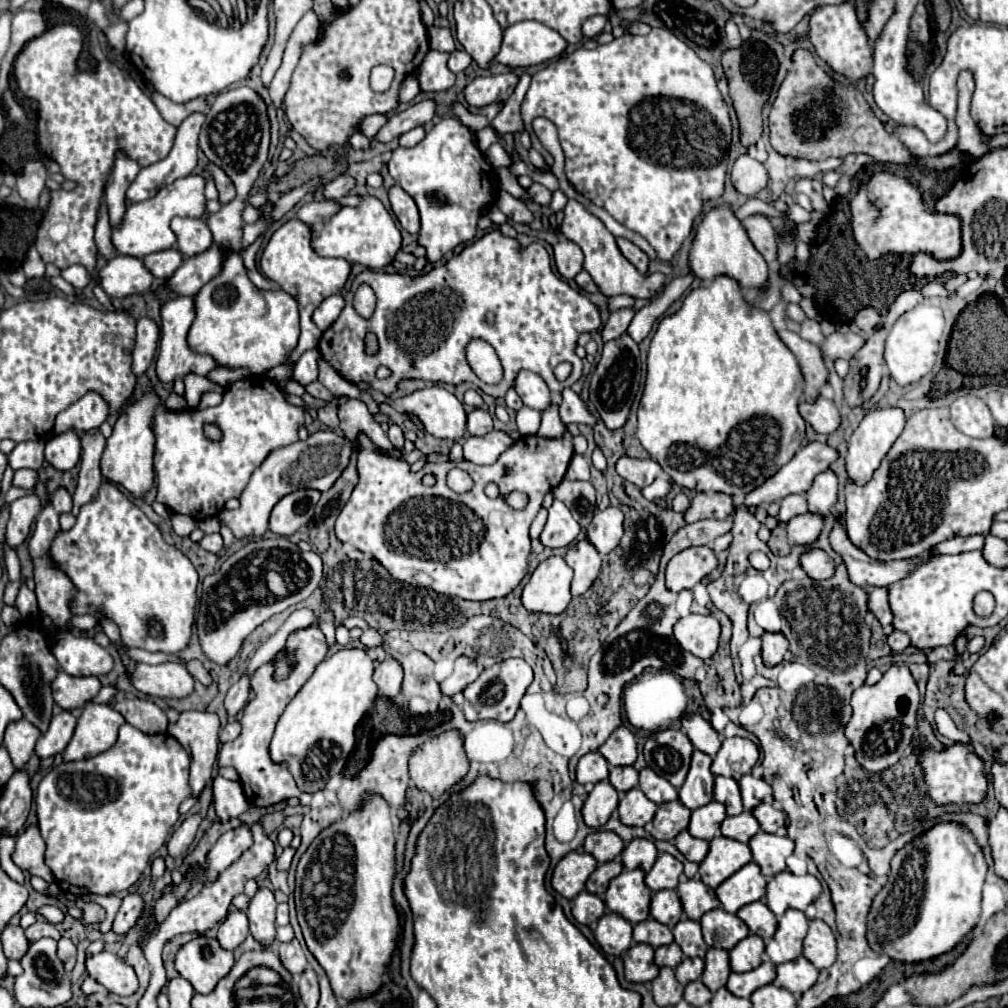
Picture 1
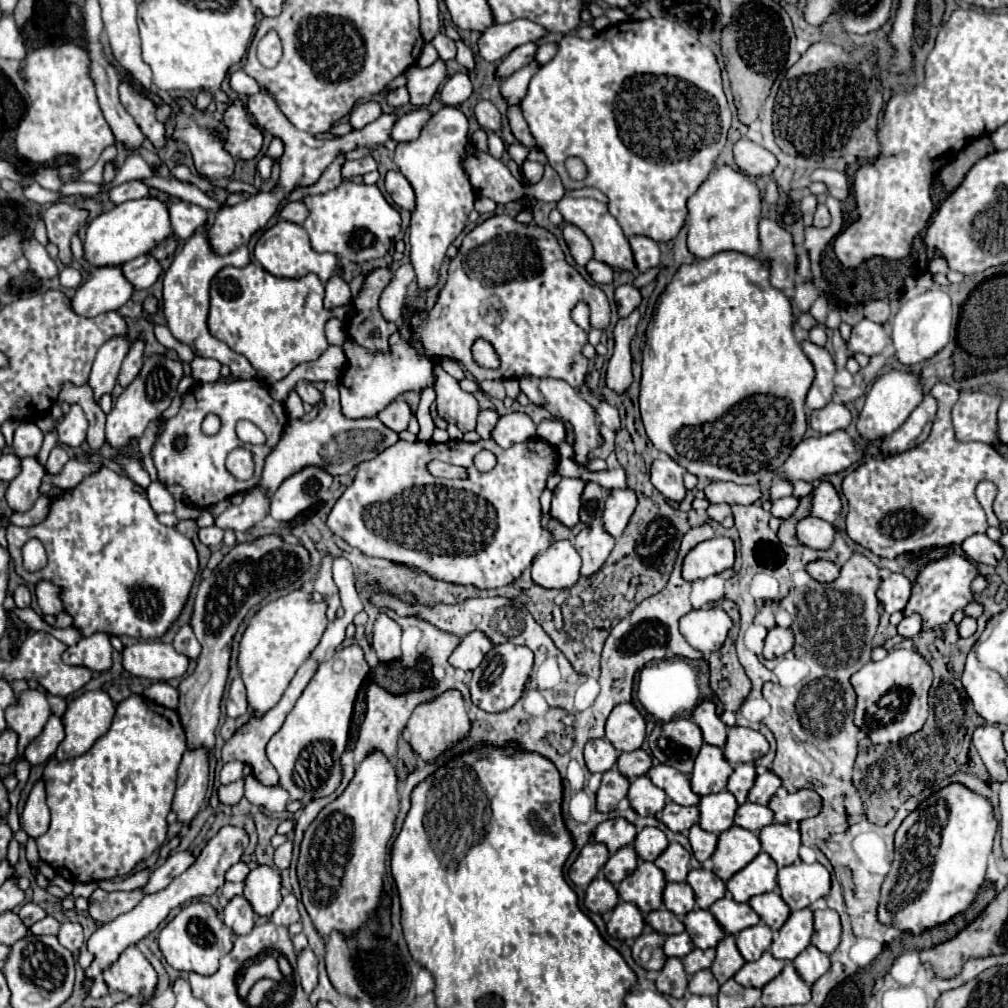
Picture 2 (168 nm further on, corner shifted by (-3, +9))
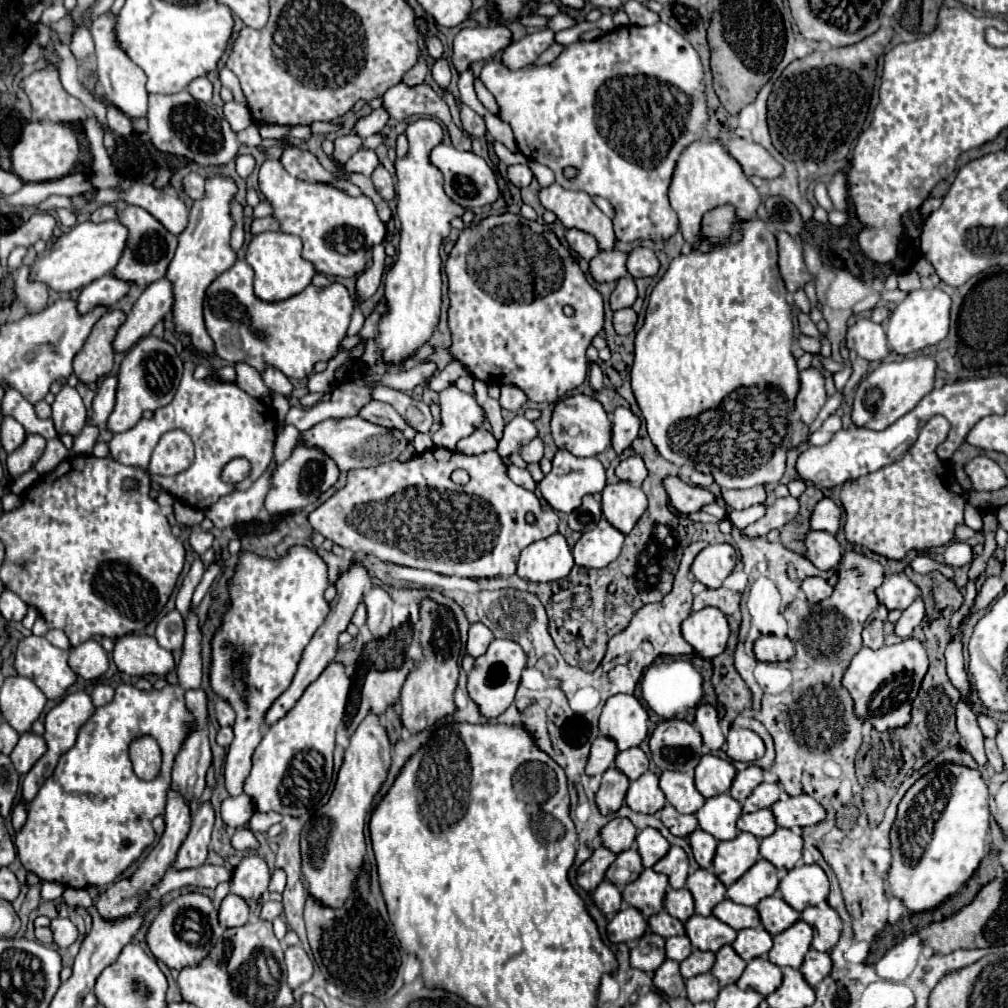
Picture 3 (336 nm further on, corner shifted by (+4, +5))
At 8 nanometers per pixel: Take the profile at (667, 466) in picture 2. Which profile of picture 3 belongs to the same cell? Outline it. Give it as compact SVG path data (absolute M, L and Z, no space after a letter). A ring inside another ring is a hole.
M666 476L664 478L664 490L668 494L668 502L682 514L698 512L704 504L714 502L714 496L708 490L686 484L676 476Z

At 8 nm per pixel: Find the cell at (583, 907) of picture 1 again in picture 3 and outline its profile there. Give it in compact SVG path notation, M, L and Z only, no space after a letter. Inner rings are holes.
M602 880L602 884L598 884L598 888L592 892L592 900L600 908L602 914L614 914L622 908L620 890L614 884L610 884L608 880Z

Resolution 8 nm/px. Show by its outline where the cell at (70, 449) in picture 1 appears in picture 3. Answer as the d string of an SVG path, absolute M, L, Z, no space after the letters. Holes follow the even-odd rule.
M62 386L62 390L56 394L56 400L52 404L52 420L58 434L78 436L82 432L88 416L84 402L74 388Z

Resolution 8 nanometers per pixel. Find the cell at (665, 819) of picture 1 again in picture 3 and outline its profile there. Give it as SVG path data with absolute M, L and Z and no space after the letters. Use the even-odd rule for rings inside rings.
M666 804L662 810L660 810L660 820L662 824L674 834L674 836L680 836L680 838L686 838L696 826L696 816L694 814L680 814L674 806Z

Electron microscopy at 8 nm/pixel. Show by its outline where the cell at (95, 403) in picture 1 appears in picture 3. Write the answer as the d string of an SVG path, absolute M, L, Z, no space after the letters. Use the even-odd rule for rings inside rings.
M166 278L146 286L142 296L134 302L126 314L124 324L116 330L112 340L114 352L128 352L140 338L148 336L150 330L172 310L172 288Z

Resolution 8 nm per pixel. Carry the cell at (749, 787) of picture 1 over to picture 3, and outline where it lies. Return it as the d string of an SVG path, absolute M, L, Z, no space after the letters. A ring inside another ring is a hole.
M762 782L762 784L758 784L758 786L752 790L752 794L744 800L742 810L744 810L744 812L756 812L756 810L762 810L762 808L770 808L778 798L780 798L780 788L778 788L778 784Z

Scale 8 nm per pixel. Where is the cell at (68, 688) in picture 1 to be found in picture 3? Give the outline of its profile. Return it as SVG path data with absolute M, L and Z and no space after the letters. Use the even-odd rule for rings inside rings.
M26 636L14 654L14 668L30 678L48 700L58 700L76 682L76 672L68 666L68 652L50 644L44 636Z

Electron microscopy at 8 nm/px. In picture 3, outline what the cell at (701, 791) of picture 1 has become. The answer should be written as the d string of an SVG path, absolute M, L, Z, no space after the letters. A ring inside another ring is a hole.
M704 754L700 764L696 766L696 774L694 774L696 790L704 798L724 794L724 792L728 792L734 776L736 776L736 768L732 766L732 762L712 756L712 754Z

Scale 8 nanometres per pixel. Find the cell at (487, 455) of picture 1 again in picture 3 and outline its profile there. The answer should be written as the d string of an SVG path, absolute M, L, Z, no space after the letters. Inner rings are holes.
M518 414L504 426L504 436L498 440L498 454L506 458L514 452L520 452L520 448L528 444L532 438L536 438L534 422Z

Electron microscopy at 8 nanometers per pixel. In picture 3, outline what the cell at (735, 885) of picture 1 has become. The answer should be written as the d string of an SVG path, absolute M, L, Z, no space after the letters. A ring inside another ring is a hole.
M758 858L758 862L732 886L728 886L726 896L744 906L756 906L762 898L772 896L778 890L778 876L774 864L770 864L764 858Z

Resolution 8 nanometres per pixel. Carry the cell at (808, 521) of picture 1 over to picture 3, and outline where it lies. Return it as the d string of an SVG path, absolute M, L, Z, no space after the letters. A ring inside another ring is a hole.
M810 530L806 534L806 558L822 570L830 570L830 568L838 568L840 566L840 546L836 542L836 538L828 532L822 530Z

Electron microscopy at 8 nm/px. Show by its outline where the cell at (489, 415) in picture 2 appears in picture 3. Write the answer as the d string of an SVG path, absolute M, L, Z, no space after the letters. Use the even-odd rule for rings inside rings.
M478 428L474 434L460 440L456 450L464 454L482 454L488 450L496 450L496 446L498 446L498 440L492 436L492 432L488 432L486 428Z

